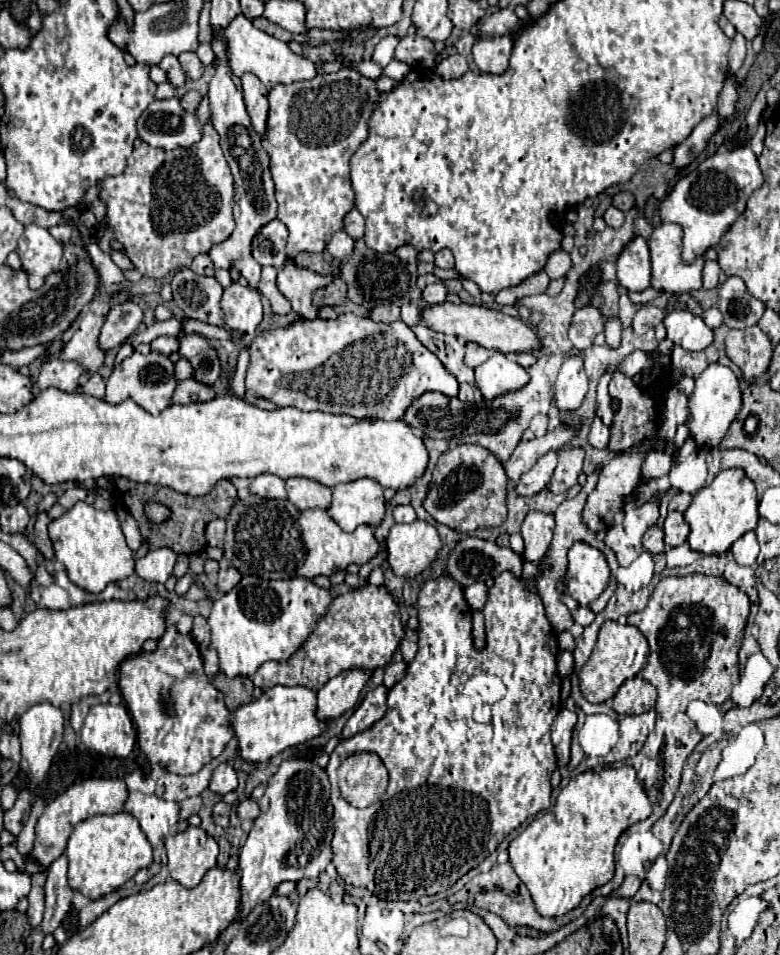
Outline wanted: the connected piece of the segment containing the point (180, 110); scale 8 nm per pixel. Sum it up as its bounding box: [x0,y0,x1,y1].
[138,97,204,147]

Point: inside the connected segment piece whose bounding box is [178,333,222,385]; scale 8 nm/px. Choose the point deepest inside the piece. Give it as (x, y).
(195, 348)

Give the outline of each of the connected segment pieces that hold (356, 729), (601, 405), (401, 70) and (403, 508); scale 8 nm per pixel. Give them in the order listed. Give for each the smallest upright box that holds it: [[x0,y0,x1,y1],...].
[[340,685,388,741],[596,371,614,427],[384,61,410,81],[394,505,416,523]]

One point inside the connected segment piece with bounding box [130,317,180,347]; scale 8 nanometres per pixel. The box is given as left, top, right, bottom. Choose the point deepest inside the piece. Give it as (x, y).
(171, 327)

